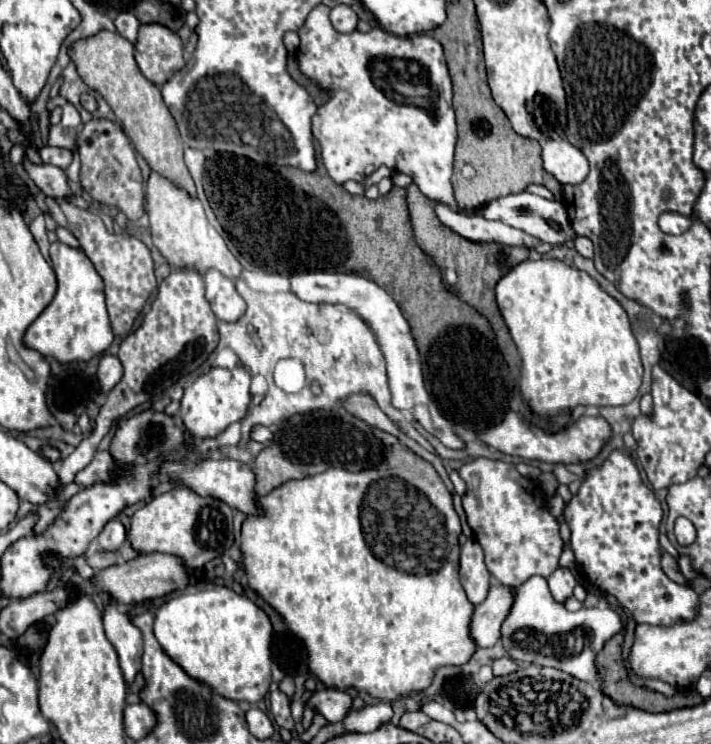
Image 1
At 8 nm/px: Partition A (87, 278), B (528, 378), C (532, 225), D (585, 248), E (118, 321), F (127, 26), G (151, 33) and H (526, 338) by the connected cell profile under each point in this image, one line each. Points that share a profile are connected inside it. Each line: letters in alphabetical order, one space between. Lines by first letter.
A
B H
C
D
E
F
G

